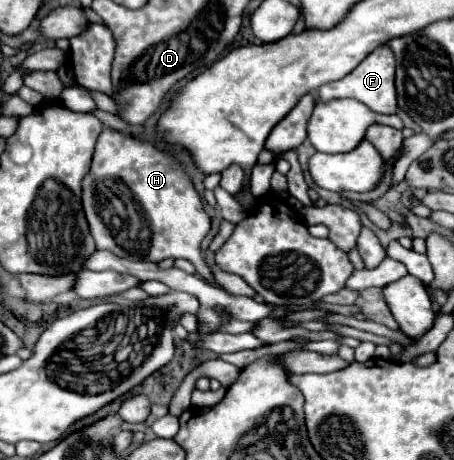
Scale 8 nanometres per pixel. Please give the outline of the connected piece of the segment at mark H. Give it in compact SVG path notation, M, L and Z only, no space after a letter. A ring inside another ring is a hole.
M110 128L102 130L92 168L88 178L84 178L82 206L98 250L108 250L124 258L144 258L148 262L186 258L194 264L198 276L214 282L214 274L200 252L200 242L210 232L210 216L204 210L204 202L184 170L152 144ZM94 214L100 216L104 230L94 230Z

